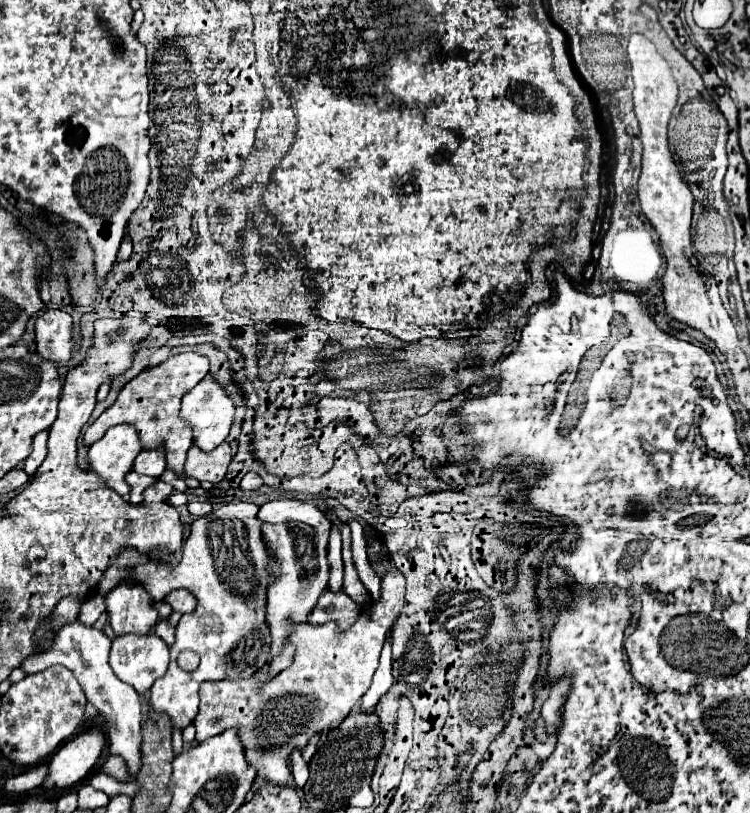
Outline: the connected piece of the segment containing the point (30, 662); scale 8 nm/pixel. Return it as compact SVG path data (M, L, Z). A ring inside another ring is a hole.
M73 621L57 631L57 635L47 651L25 657L21 663L21 669L25 673L39 673L53 665L63 665L63 667L71 669L75 673L79 685L85 691L87 701L93 703L95 707L99 707L99 711L101 711L107 739L109 739L109 751L113 751L125 759L131 779L133 779L133 775L137 773L137 767L141 767L141 757L139 757L141 703L139 703L139 693L133 687L129 687L127 683L123 683L109 667L109 653L111 653L111 639L103 631L99 631L95 627L85 627L77 621Z

